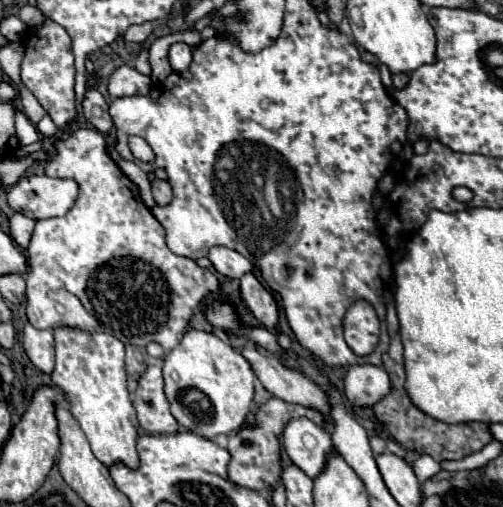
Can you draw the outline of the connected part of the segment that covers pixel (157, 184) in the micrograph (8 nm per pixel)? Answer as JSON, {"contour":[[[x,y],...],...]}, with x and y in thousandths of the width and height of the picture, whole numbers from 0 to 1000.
{"contour":[[[306,357],[302,361],[302,385],[310,404],[334,404],[342,396],[342,369],[334,357]]]}

